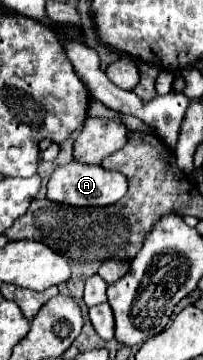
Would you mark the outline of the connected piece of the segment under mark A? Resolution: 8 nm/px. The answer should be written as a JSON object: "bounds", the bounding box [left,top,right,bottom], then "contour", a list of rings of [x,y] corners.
{"bounds":[47,163,127,207],"contour":[[[69,163],[65,167],[57,167],[47,183],[47,199],[57,203],[67,203],[75,207],[103,207],[113,205],[127,193],[127,179],[117,171],[107,171],[101,165],[87,163]]]}

